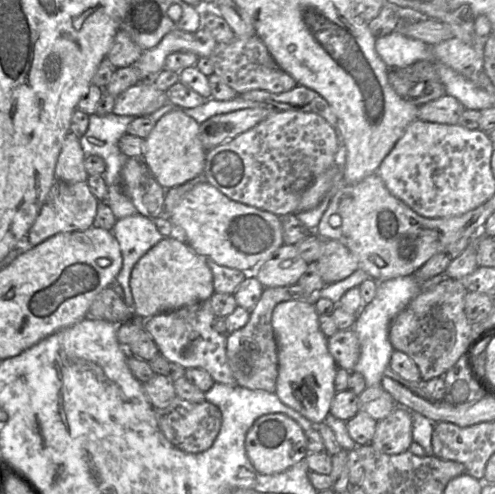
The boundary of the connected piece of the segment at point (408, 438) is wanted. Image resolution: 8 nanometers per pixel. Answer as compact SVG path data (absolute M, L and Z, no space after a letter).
M398 406L377 423L371 445L383 454L397 455L408 451L412 442L411 412Z

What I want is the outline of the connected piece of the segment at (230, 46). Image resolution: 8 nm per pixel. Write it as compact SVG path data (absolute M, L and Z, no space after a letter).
M257 35L252 37L236 36L230 43L217 43L209 58L214 67L214 74L239 95L252 90L282 93L297 85L293 77L278 66Z

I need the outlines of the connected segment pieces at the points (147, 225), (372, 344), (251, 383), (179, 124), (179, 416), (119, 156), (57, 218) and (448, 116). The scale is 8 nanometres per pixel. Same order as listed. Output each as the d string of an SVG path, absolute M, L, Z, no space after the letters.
M138 213L117 219L111 231L119 243L122 254L122 267L116 282L123 290L125 304L133 309L134 299L130 288L131 271L138 260L164 236L157 230L154 220Z
M443 272L425 281L421 281L414 274L411 274L377 282L377 290L373 300L361 308L351 328L357 334L360 344L360 356L353 371L363 375L366 387L382 386L383 372L389 367L390 358L394 351L389 340L389 327L393 318L405 309L416 296L436 286L446 278L446 274Z
M297 284L275 288L264 288L262 295L249 313L249 320L242 328L226 335L226 356L237 386L249 390L275 393L278 376L277 343L271 323L275 306L285 301L313 302L313 295Z
M173 110L157 121L145 139L143 160L155 180L167 190L203 173L206 152L200 140L199 124L183 110Z
M177 396L167 407L156 408L155 414L165 438L177 449L190 454L208 450L219 434L222 422L221 411L217 406L207 401L193 403Z
M110 113L89 116L89 125L85 134L80 137L80 144L85 156L100 156L106 165L102 174L107 188L114 189L114 183L120 181L121 170L128 156L121 152L118 143L127 133L127 127L136 118L134 116Z
M56 180L51 186L40 212L29 230L25 247L33 247L61 232L84 231L93 226L99 201L87 182Z
M444 95L419 106L417 119L432 123L456 125L465 109L455 97Z

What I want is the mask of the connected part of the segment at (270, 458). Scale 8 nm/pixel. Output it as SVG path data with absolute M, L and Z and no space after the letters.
M282 413L265 414L255 420L245 437L245 451L254 469L262 475L283 472L303 461L308 454L305 431Z

